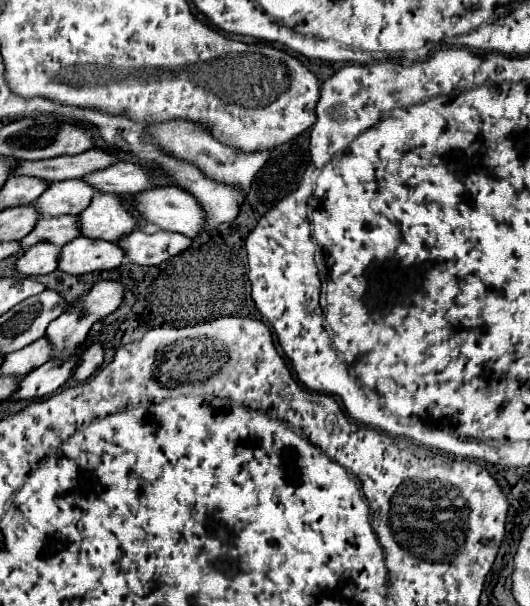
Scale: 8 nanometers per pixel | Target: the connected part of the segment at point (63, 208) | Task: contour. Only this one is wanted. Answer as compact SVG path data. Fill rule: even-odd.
M72 178L62 182L52 182L48 192L36 200L36 208L42 216L62 216L62 214L80 214L92 202L96 188L90 186L84 178Z

